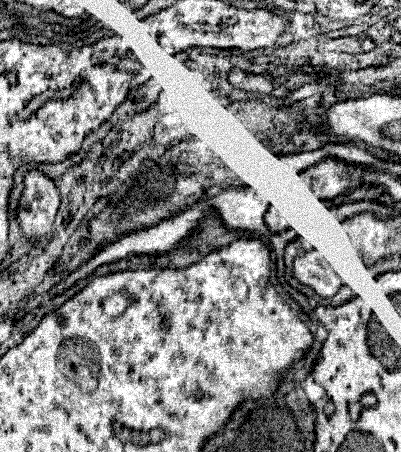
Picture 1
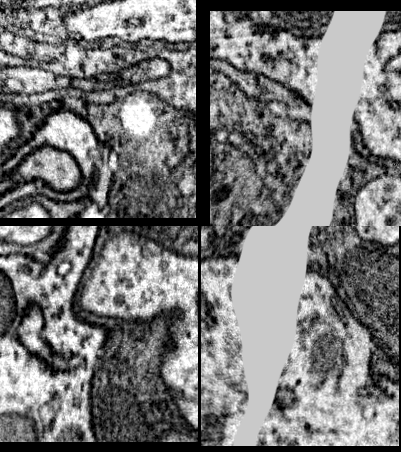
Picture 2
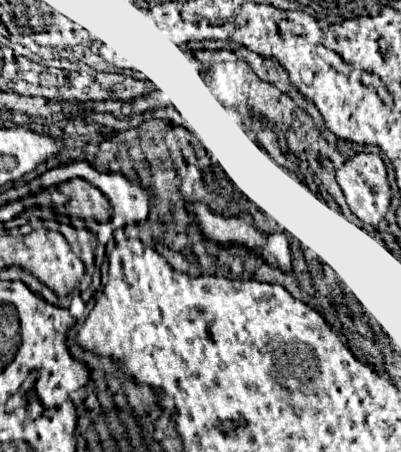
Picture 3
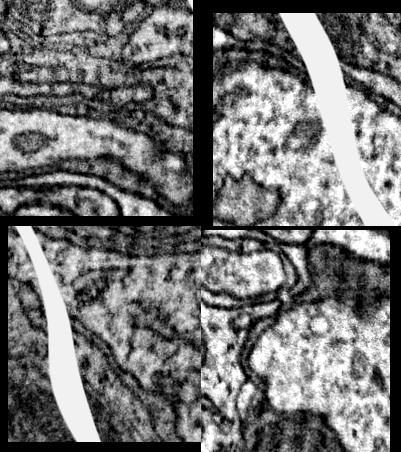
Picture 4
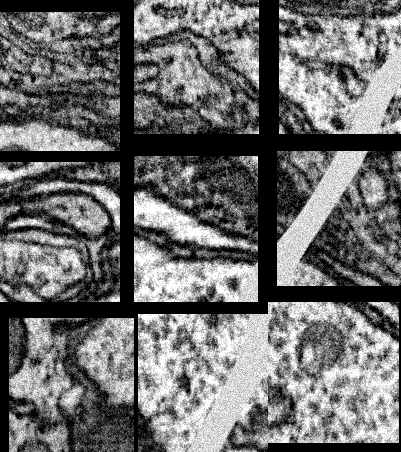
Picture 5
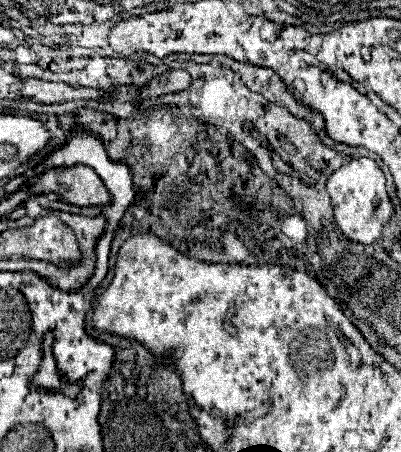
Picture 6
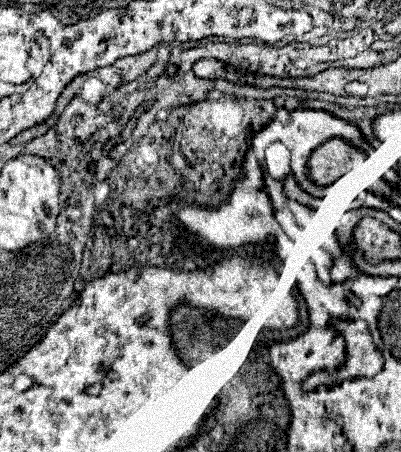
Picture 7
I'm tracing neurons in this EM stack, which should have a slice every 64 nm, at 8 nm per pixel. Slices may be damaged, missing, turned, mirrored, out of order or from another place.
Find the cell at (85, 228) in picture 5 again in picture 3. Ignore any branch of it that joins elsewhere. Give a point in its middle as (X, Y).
(84, 202)

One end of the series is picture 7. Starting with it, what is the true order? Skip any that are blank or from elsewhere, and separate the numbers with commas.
7, 2, 6, 3, 1, 5, 4

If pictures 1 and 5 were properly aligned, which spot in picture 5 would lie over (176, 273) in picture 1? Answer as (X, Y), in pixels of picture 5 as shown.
(196, 262)

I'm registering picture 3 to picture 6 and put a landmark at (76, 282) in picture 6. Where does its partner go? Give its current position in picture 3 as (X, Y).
(68, 291)

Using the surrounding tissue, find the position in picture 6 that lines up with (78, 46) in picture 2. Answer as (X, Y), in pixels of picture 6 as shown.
(105, 58)

